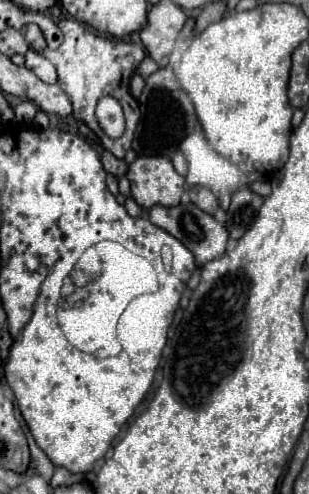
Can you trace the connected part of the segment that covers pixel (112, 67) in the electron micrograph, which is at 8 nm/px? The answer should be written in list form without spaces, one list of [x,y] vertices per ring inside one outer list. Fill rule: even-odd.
[[[61,19],[59,21],[59,29],[63,31],[65,39],[61,43],[59,49],[51,51],[43,39],[43,33],[37,25],[25,25],[21,29],[25,41],[29,43],[31,49],[35,49],[37,53],[45,55],[57,69],[57,83],[59,87],[69,95],[71,103],[73,103],[73,117],[77,121],[83,121],[99,139],[101,147],[111,151],[115,157],[123,159],[125,153],[129,151],[131,147],[131,141],[133,141],[133,133],[135,133],[135,127],[139,123],[139,103],[135,97],[131,97],[131,91],[129,91],[129,81],[131,77],[135,75],[135,69],[137,65],[143,61],[145,53],[143,53],[143,47],[137,45],[137,43],[131,43],[131,41],[123,41],[123,39],[115,39],[115,37],[103,37],[103,35],[95,35],[91,29],[87,29],[87,25],[75,21],[75,19]],[[105,95],[111,95],[115,99],[119,99],[119,103],[123,105],[123,111],[125,111],[125,119],[127,119],[127,131],[125,135],[121,135],[119,139],[111,139],[107,135],[103,135],[97,119],[95,119],[95,105],[101,97]]]

